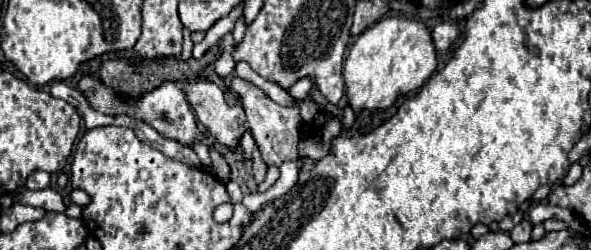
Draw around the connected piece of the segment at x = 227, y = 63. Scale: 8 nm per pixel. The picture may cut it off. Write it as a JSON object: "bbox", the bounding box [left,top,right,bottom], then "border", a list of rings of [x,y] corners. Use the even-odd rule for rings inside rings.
{"bbox":[216,33,236,77],"border":[[[228,33],[226,37],[224,37],[224,51],[222,51],[222,55],[218,57],[218,61],[216,61],[216,73],[220,75],[220,77],[228,77],[232,71],[234,71],[234,67],[236,67],[236,61],[232,59],[232,33]]]}

